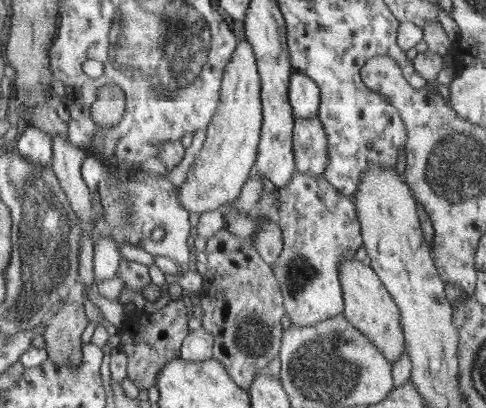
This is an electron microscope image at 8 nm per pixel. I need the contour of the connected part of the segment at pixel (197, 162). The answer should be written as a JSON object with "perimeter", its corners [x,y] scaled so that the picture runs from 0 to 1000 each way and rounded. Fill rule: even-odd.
{"perimeter":[[[502,96],[492,103],[479,142],[465,162],[463,189],[459,191],[455,223],[455,257],[449,260],[447,279],[440,282],[430,311],[424,316],[424,341],[407,382],[391,407],[385,434],[372,458],[366,461],[368,488],[387,512],[397,532],[430,517],[451,517],[457,505],[475,493],[486,493],[510,444],[510,434],[527,417],[531,395],[531,363],[537,355],[537,326],[541,309],[541,252],[537,238],[539,208],[533,181],[529,137],[523,130],[519,108]]]}

